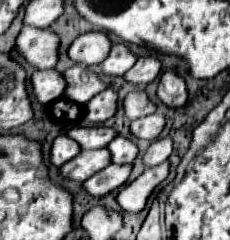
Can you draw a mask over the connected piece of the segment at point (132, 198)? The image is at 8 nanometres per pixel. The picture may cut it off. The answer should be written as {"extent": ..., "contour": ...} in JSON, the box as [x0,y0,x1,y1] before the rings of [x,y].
{"extent":[116,162,170,214],"contour":[[[164,162],[162,166],[154,166],[152,170],[144,170],[134,182],[126,184],[116,196],[118,206],[126,212],[134,212],[134,214],[142,212],[152,190],[168,176],[168,166],[170,164]]]}

